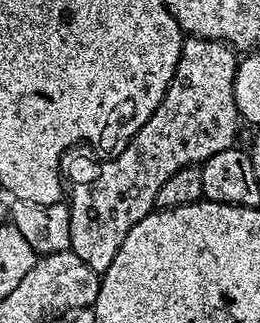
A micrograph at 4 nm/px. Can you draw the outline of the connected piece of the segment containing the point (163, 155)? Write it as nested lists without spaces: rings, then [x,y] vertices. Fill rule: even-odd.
[[[189,36],[188,38],[182,39],[177,69],[171,78],[171,82],[167,86],[167,94],[163,94],[163,102],[159,102],[155,114],[151,114],[151,118],[147,118],[147,122],[134,134],[128,146],[124,148],[118,156],[92,158],[93,160],[88,160],[85,156],[77,156],[70,164],[68,161],[68,163],[64,165],[63,176],[67,181],[67,231],[70,234],[69,248],[76,256],[83,258],[83,262],[85,262],[93,272],[98,274],[103,273],[107,270],[107,266],[111,266],[111,262],[115,262],[115,254],[119,254],[119,246],[123,246],[123,238],[127,238],[127,234],[131,234],[131,226],[135,226],[135,222],[139,222],[147,213],[154,211],[157,195],[159,194],[159,186],[163,186],[163,182],[167,182],[167,178],[171,178],[171,174],[175,174],[175,170],[200,166],[204,164],[206,160],[211,159],[215,154],[232,148],[238,143],[237,127],[242,127],[243,124],[241,112],[237,109],[237,99],[235,98],[235,90],[233,89],[235,70],[237,69],[238,63],[238,53],[223,41],[208,40],[205,37],[197,36]]]

